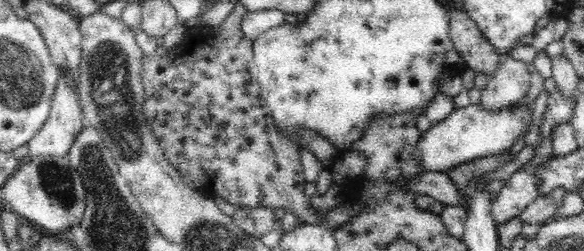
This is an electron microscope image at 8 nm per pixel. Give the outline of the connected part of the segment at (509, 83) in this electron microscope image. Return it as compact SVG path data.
M505 55L496 71L487 76L487 86L480 91L483 109L497 111L525 97L532 71L531 65Z

